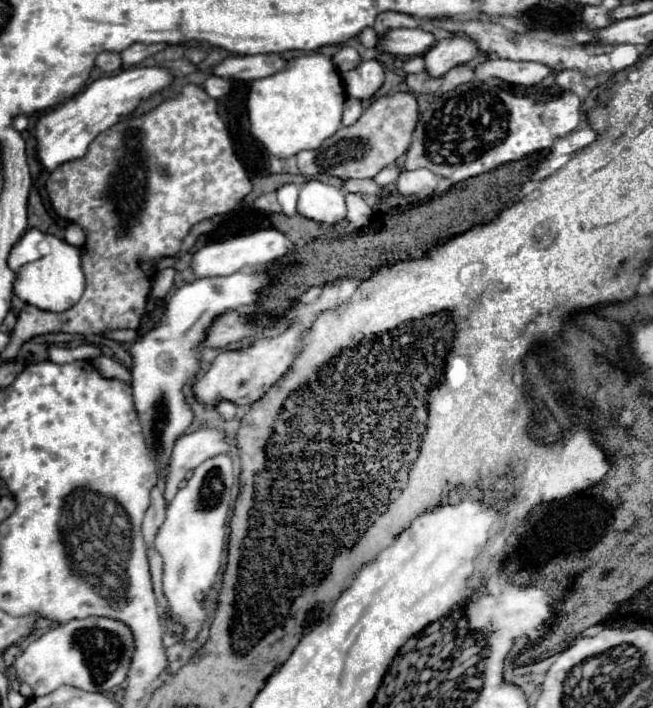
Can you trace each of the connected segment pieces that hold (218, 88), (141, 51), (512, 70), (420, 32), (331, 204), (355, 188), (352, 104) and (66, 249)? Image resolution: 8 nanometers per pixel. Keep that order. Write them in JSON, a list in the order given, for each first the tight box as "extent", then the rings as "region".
[{"extent":[204,77,232,99],"region":[[[208,77],[206,79],[206,85],[204,85],[204,91],[210,95],[210,97],[214,97],[214,99],[220,99],[220,97],[224,97],[228,91],[230,91],[230,87],[232,87],[232,83],[228,81],[228,79],[222,79],[222,77]]]},{"extent":[120,43,166,65],"region":[[[134,43],[134,45],[130,45],[126,51],[122,51],[120,53],[120,57],[122,57],[122,63],[124,65],[138,65],[138,63],[142,63],[148,55],[154,55],[156,51],[160,51],[160,49],[164,49],[166,45],[142,45],[142,43]]]},{"extent":[474,59,552,85],"region":[[[486,59],[484,63],[478,63],[474,73],[480,79],[496,77],[512,85],[536,85],[544,77],[552,73],[550,67],[542,63],[518,63],[518,61],[508,61],[508,59]]]},{"extent":[380,29,436,57],"region":[[[394,29],[380,37],[386,53],[396,57],[416,57],[430,51],[436,37],[424,29]]]},{"extent":[298,181,346,225],"region":[[[308,181],[300,187],[298,213],[326,225],[336,225],[346,219],[344,193],[322,181]]]},{"extent":[342,179,382,195],"region":[[[348,179],[344,181],[342,189],[346,193],[370,193],[370,195],[382,195],[382,187],[374,183],[374,179]]]},{"extent":[342,97,364,125],"region":[[[348,97],[348,99],[346,99],[346,107],[344,107],[342,123],[344,123],[344,125],[354,125],[354,123],[360,119],[362,111],[364,111],[362,103],[360,103],[358,99],[350,99],[350,97]]]},{"extent":[8,229,84,311],"region":[[[28,229],[14,245],[8,257],[8,267],[14,271],[14,293],[30,305],[46,311],[66,311],[84,293],[82,253],[78,247],[68,245],[64,239],[46,235],[38,229]]]}]

